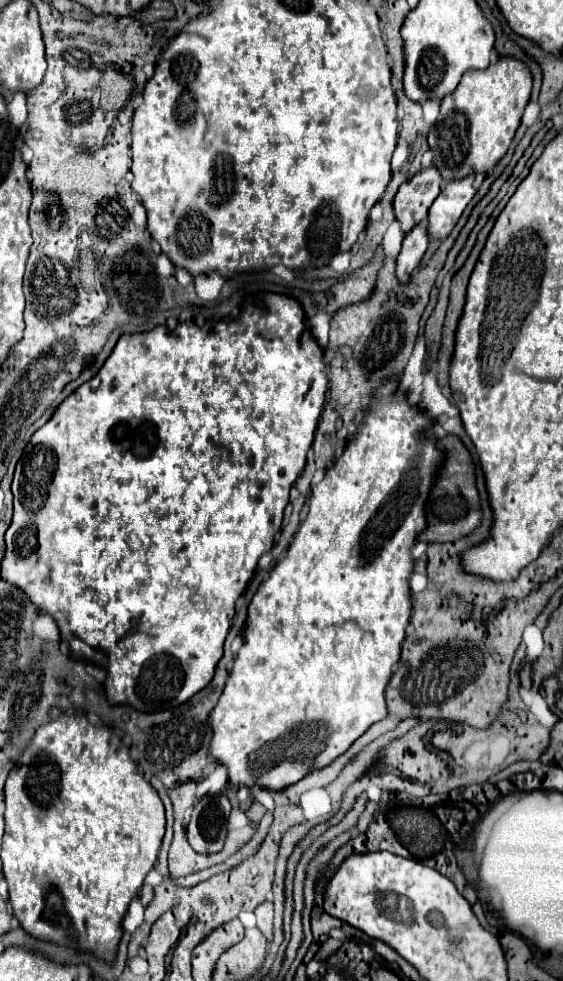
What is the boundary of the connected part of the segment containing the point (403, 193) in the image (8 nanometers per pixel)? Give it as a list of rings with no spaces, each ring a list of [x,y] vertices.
[[[429,165],[399,187],[393,207],[397,219],[403,223],[405,233],[409,233],[417,223],[423,223],[427,219],[427,211],[439,195],[439,185],[441,173],[437,173],[437,169]]]

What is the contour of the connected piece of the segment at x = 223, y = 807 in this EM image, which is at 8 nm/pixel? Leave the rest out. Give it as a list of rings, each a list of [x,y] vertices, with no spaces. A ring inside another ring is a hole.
[[[225,793],[201,797],[187,825],[187,841],[197,853],[219,853],[227,837],[231,803]]]

